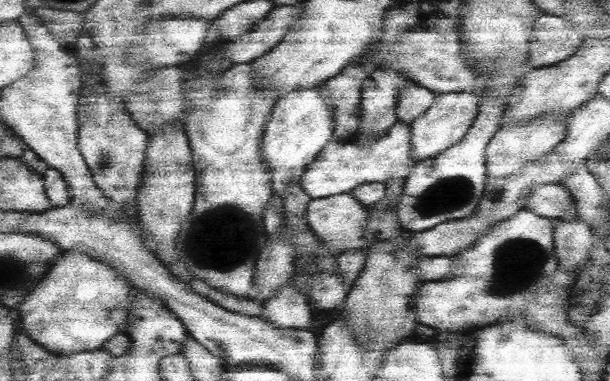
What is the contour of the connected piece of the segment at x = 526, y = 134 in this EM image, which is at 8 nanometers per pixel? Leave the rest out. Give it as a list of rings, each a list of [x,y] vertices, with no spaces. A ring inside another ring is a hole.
[[[563,108],[563,112],[539,112],[537,116],[532,116],[530,119],[515,121],[511,125],[500,127],[487,144],[486,180],[514,175],[520,171],[520,168],[553,150],[567,136],[571,114],[575,110],[577,108]]]

